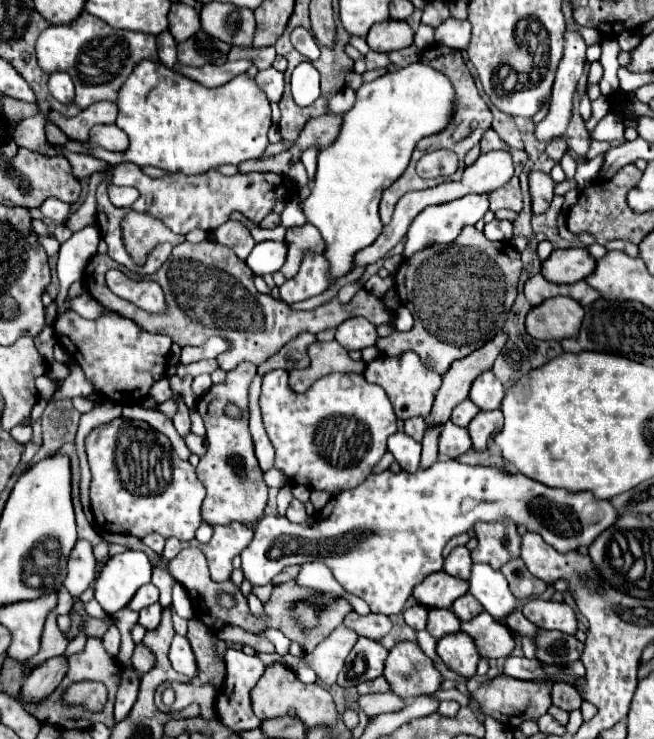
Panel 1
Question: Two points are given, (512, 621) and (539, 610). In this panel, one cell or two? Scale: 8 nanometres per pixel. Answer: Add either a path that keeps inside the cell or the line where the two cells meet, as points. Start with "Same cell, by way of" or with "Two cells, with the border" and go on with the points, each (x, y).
Two cells, with the border (520, 607), (522, 613), (524, 614), (524, 617), (526, 617), (526, 619), (529, 619), (534, 625), (536, 625), (536, 627), (539, 628)

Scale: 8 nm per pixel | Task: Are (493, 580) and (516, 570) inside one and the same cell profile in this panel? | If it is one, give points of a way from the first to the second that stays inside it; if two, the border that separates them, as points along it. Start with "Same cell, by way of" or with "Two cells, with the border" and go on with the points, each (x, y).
Two cells, with the border (500, 570), (502, 575), (508, 580), (512, 595), (517, 597), (520, 603)

